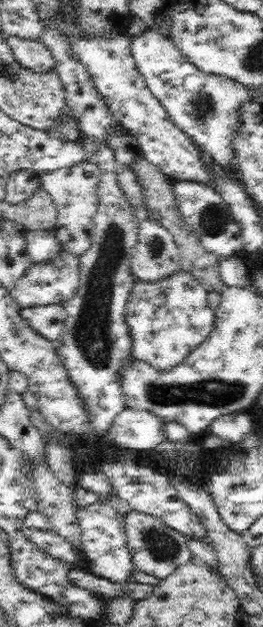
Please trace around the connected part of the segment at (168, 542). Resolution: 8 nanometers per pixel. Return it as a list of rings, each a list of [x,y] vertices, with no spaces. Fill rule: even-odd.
[[[132,510],[125,517],[129,547],[134,555],[135,565],[149,575],[164,579],[169,577],[180,565],[192,559],[185,535],[165,525],[159,518]]]

